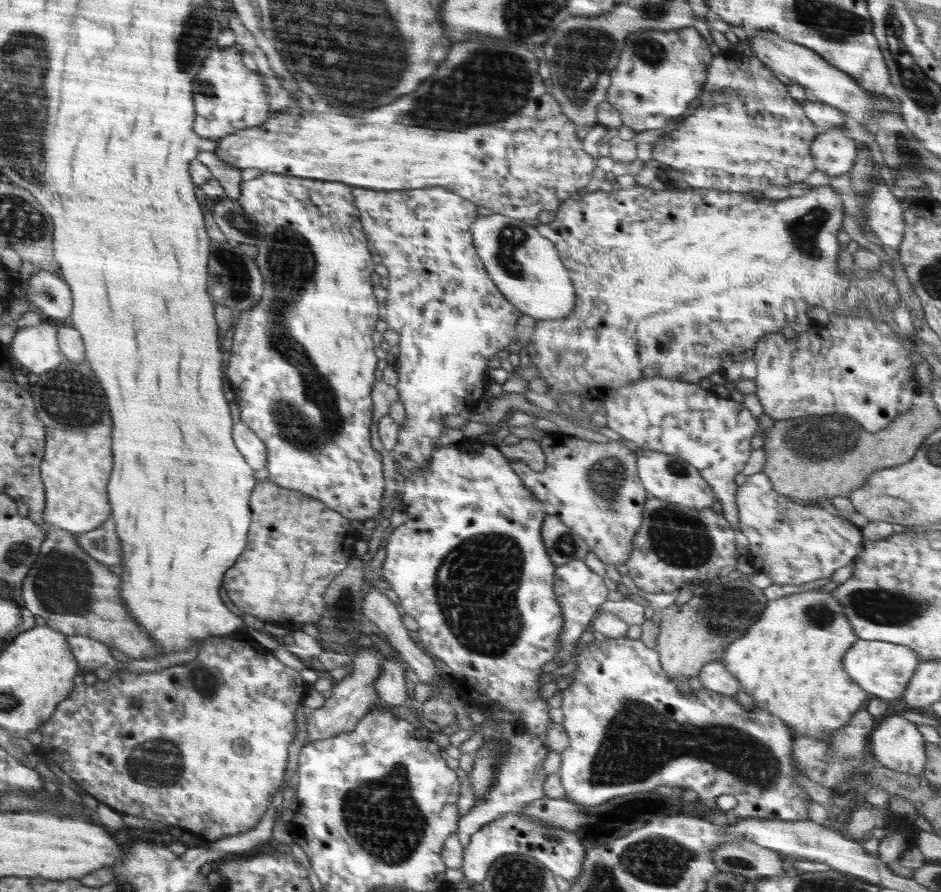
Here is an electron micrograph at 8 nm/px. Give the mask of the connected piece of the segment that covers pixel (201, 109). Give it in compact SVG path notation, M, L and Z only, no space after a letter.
M216 46L194 80L194 105L196 121L192 129L199 137L217 141L265 122L270 111L270 97L260 74L244 65L241 52L235 47Z

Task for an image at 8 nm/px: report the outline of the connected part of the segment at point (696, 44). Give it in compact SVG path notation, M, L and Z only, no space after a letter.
M684 27L668 32L644 29L632 32L624 40L618 65L611 72L611 84L605 100L620 113L624 126L632 128L635 134L644 130L662 128L670 118L684 114L690 102L699 96L707 79L707 70L712 56L714 54L706 40L694 27Z

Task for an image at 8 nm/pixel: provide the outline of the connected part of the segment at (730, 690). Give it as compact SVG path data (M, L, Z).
M721 660L705 664L697 676L707 691L715 692L717 695L733 698L738 691L742 690L736 676L732 676L726 670Z

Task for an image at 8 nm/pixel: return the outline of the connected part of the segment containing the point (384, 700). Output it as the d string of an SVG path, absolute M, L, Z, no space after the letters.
M386 657L386 661L382 663L378 679L374 679L374 690L380 698L380 705L388 709L404 704L409 698L404 670L391 657Z

